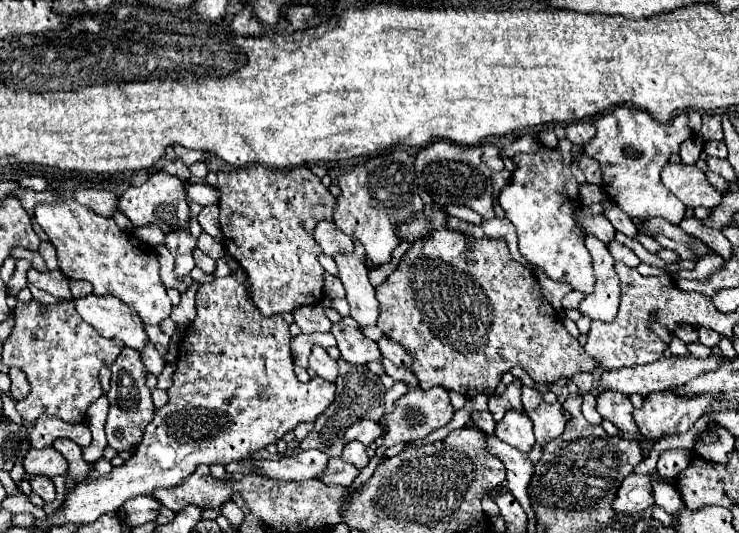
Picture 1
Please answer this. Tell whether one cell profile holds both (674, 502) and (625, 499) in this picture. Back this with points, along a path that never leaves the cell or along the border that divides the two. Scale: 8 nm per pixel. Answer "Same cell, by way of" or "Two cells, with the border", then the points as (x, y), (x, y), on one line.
Two cells, with the border (655, 480), (652, 481), (651, 484), (655, 504)

